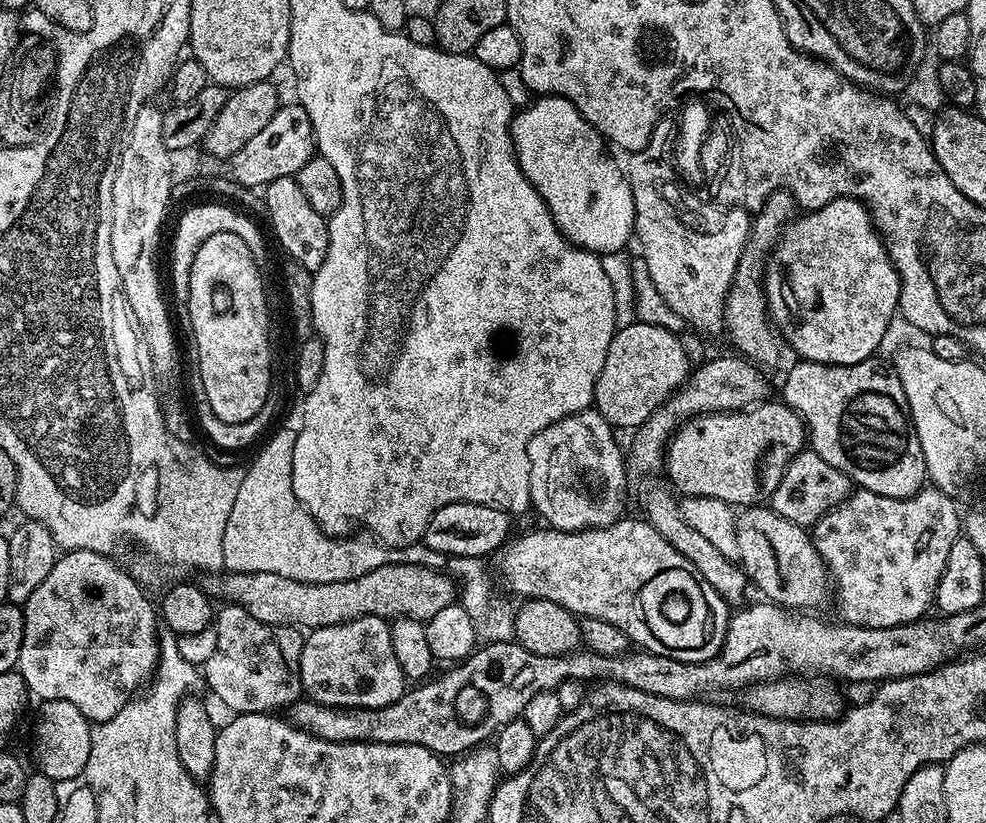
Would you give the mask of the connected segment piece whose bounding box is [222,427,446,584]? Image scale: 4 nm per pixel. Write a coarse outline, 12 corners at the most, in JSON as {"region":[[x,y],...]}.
{"region":[[297,429],[246,468],[226,518],[227,571],[307,584],[387,564],[445,567],[422,542],[321,532],[292,489]]}

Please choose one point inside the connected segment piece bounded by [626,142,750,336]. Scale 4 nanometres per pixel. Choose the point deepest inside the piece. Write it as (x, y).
(692, 256)

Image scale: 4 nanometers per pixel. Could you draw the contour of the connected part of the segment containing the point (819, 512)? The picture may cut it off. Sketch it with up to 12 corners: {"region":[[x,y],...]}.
{"region":[[811,450],[797,454],[770,498],[805,530],[854,491]]}

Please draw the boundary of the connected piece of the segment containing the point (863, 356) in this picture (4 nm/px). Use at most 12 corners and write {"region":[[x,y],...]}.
{"region":[[845,196],[784,228],[768,315],[800,360],[871,361],[900,275]]}

